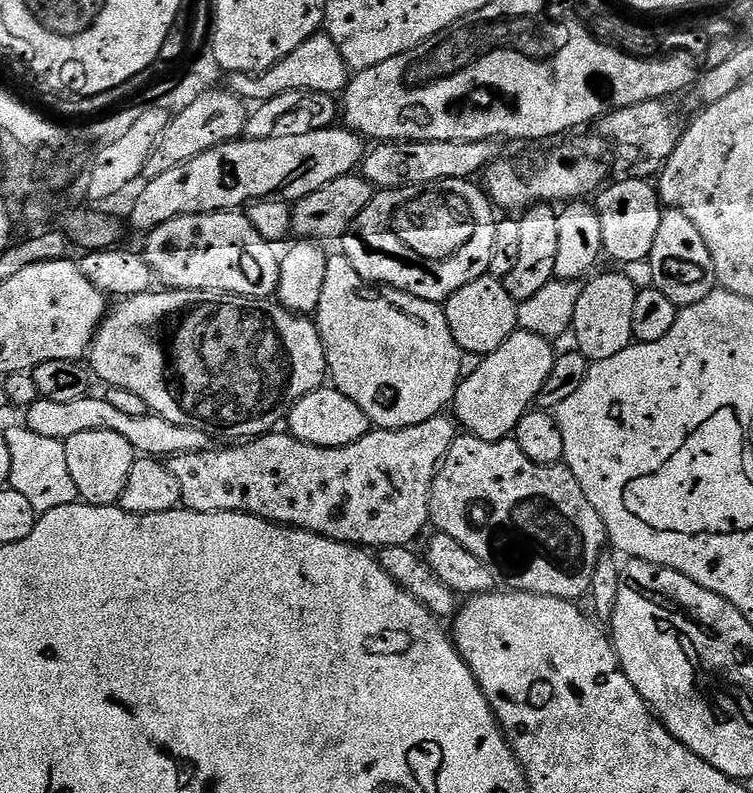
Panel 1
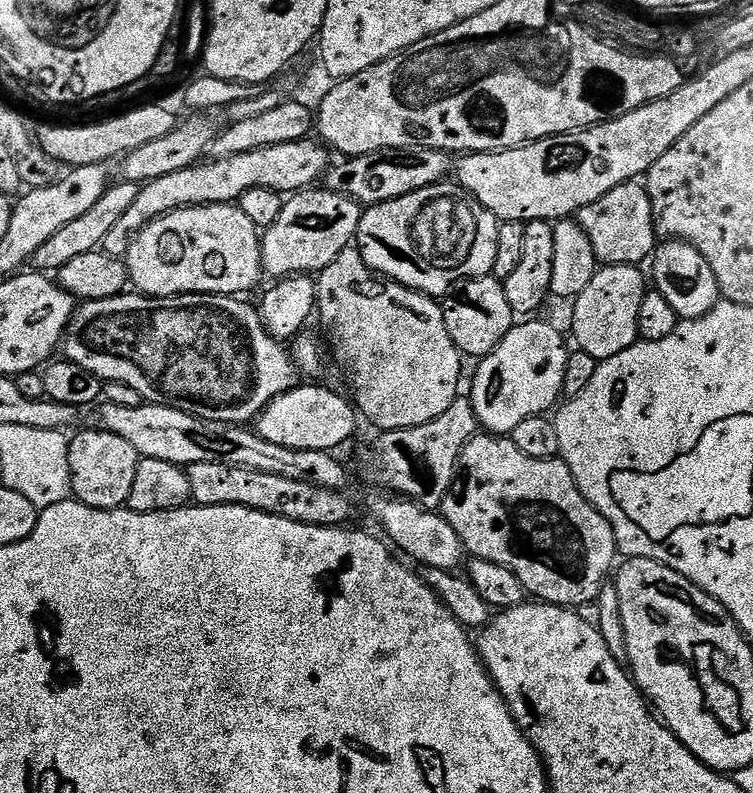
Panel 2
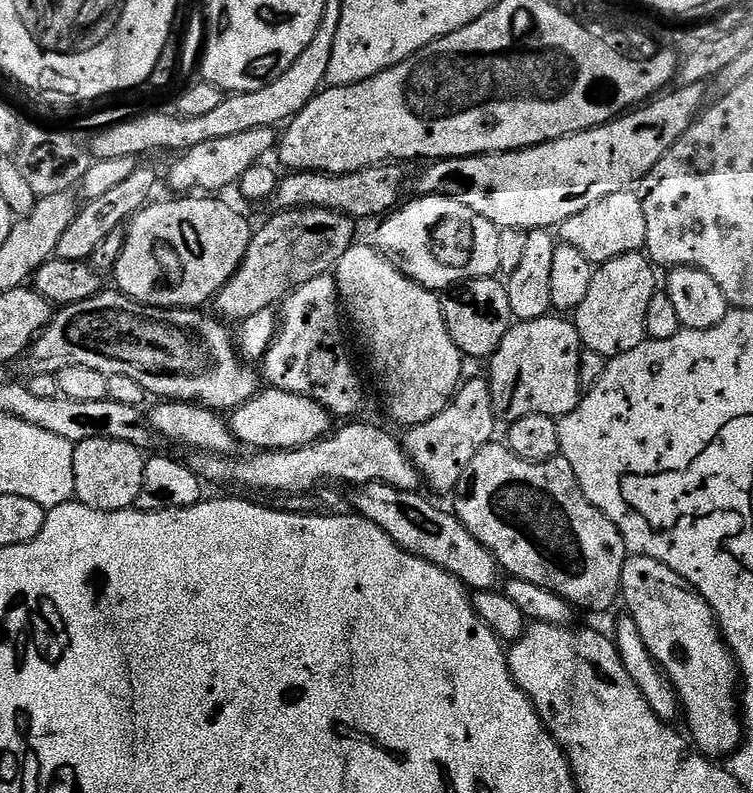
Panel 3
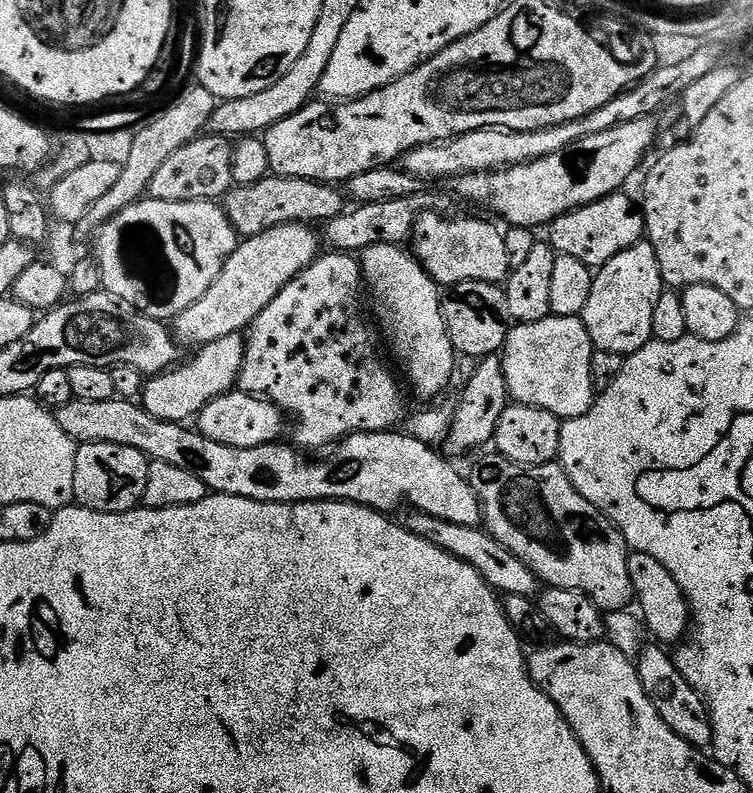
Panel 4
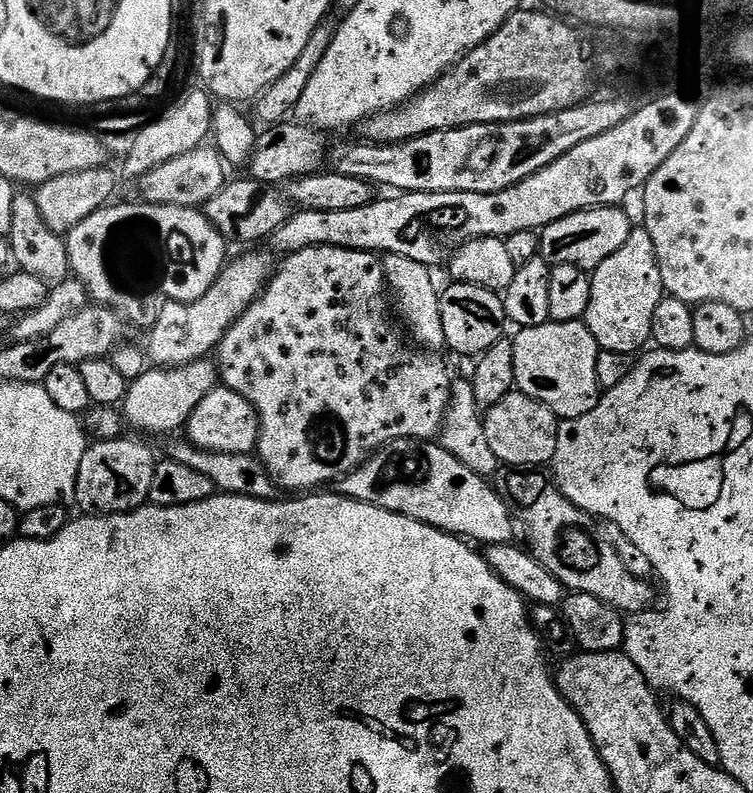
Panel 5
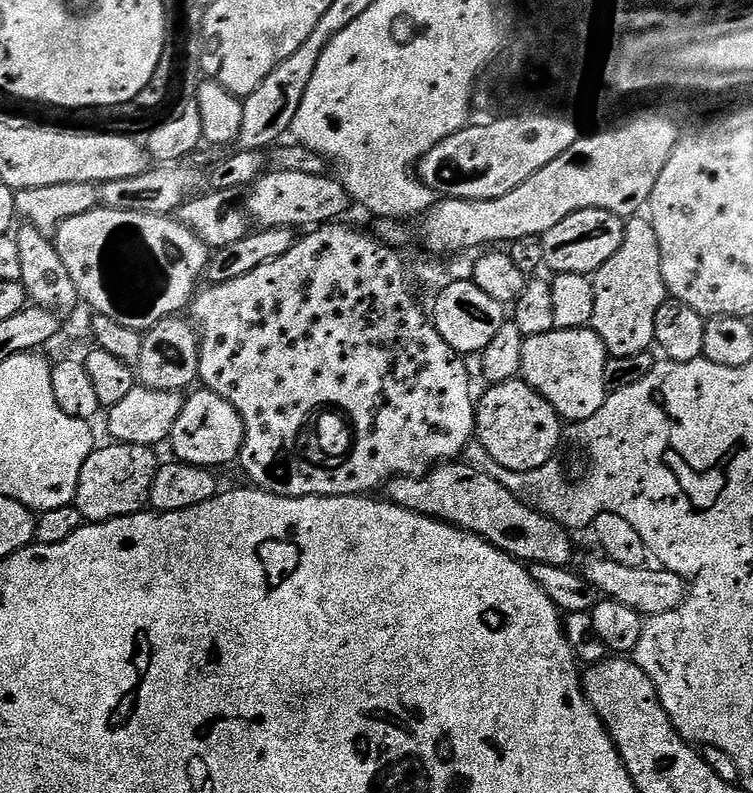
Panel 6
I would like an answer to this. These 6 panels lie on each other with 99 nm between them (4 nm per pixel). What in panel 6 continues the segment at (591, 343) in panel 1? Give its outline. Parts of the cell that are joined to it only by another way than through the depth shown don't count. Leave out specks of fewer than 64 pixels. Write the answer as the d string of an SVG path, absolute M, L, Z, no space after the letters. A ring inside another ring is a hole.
M637 214L625 223L624 237L622 238L622 246L614 254L614 258L610 258L610 262L606 262L599 270L594 273L592 282L594 286L594 318L590 325L593 332L598 334L598 338L602 338L604 348L608 352L609 357L617 356L618 358L626 358L630 354L642 354L649 351L656 343L656 335L654 334L654 318L658 318L658 310L663 306L665 300L669 299L668 287L664 285L662 278L662 254L658 250L658 234L654 234L654 226L647 215Z

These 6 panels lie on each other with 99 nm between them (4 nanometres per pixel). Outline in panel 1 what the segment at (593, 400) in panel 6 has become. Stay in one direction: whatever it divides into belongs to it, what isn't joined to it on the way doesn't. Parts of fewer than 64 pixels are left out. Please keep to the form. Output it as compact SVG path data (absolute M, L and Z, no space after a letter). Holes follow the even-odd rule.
M517 330L512 337L498 350L494 350L479 361L480 364L472 373L465 375L456 388L456 395L452 397L451 411L456 411L454 420L467 435L477 436L486 442L498 442L509 439L515 433L518 422L537 403L542 386L546 386L546 378L550 378L550 370L554 366L557 353L552 352L553 345L542 336L535 336L532 332Z

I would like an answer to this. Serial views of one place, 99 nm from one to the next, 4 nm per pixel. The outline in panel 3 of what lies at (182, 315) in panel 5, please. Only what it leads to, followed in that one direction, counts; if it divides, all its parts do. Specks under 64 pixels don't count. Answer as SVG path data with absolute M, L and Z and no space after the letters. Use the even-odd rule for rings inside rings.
M293 208L275 214L273 220L253 231L243 262L214 297L215 311L225 321L250 318L250 314L258 314L258 310L279 305L288 293L299 284L310 282L310 278L329 275L357 239L357 225L352 217L340 212L325 208Z

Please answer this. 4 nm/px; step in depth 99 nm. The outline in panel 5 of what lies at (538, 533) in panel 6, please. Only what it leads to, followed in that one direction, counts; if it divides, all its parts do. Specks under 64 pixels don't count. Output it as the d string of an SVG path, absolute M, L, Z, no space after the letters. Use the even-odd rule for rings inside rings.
M397 442L373 452L349 476L339 481L339 495L414 518L480 546L513 543L518 529L508 503L493 485L492 488L488 485L485 477L474 474L470 466L462 466L462 462L458 462L458 458L439 443L421 443L420 456L416 448L412 442Z

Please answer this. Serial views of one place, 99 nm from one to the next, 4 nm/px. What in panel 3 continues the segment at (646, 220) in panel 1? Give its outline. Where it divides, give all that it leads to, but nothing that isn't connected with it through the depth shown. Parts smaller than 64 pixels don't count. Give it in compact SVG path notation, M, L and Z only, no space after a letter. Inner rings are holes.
M625 190L618 194L606 194L598 202L590 202L586 210L578 210L574 218L558 225L558 236L563 243L574 246L594 266L622 258L622 254L638 252L646 242L646 214L642 210L640 193L636 190Z

